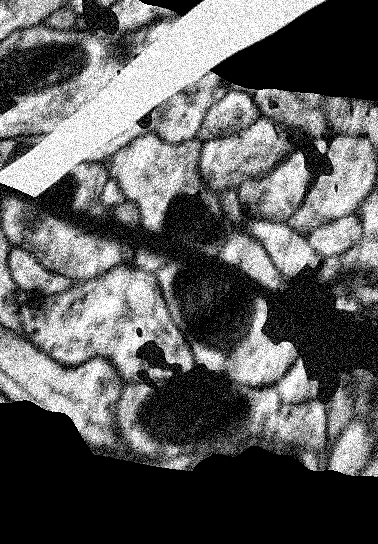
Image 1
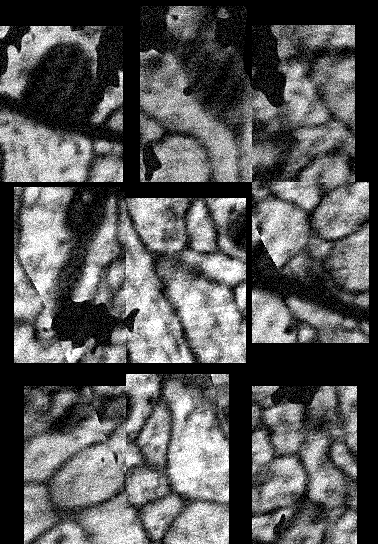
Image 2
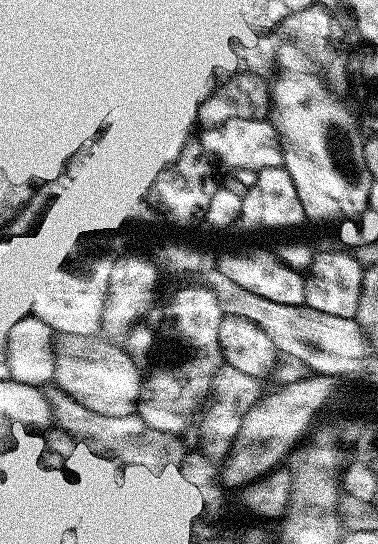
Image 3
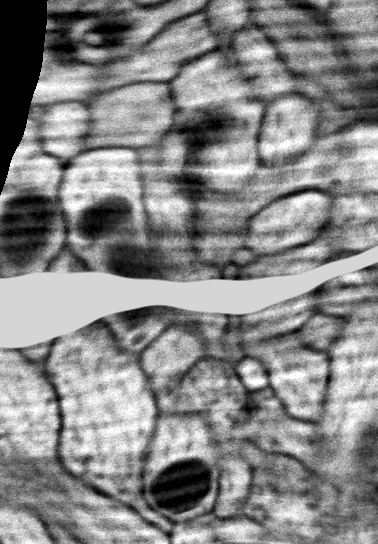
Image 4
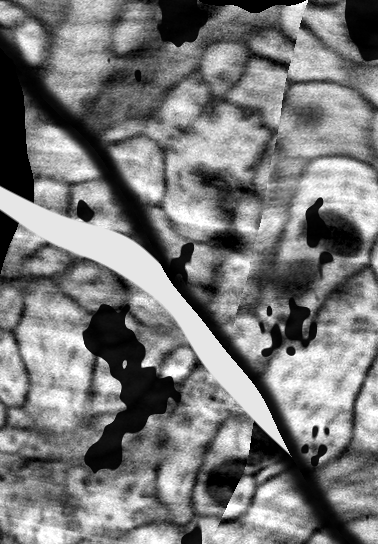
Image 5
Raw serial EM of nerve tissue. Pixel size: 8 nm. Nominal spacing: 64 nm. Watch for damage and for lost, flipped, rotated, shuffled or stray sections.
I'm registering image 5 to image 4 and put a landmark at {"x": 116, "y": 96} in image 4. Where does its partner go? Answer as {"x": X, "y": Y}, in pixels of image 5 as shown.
{"x": 344, "y": 98}

